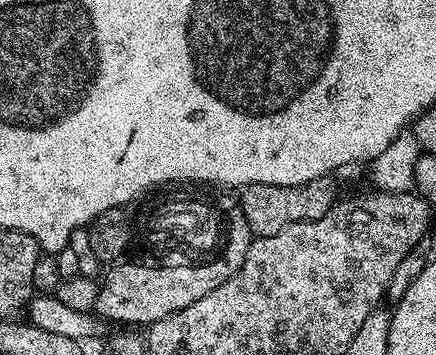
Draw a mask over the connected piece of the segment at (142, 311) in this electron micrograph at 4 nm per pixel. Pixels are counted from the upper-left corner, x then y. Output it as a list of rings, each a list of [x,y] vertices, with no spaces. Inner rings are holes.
[[[234,208],[230,214],[230,227],[227,225],[224,230],[224,245],[221,247],[223,250],[219,258],[214,258],[211,262],[202,260],[197,265],[183,269],[147,270],[133,266],[121,269],[116,266],[109,267],[105,271],[106,279],[101,279],[98,287],[97,313],[115,314],[126,322],[146,322],[145,324],[153,324],[162,318],[172,316],[188,308],[188,304],[196,304],[196,300],[208,296],[208,292],[213,292],[215,288],[220,288],[220,284],[227,282],[244,264],[251,241],[252,235],[248,228],[248,220],[244,220],[244,212],[240,208]]]

